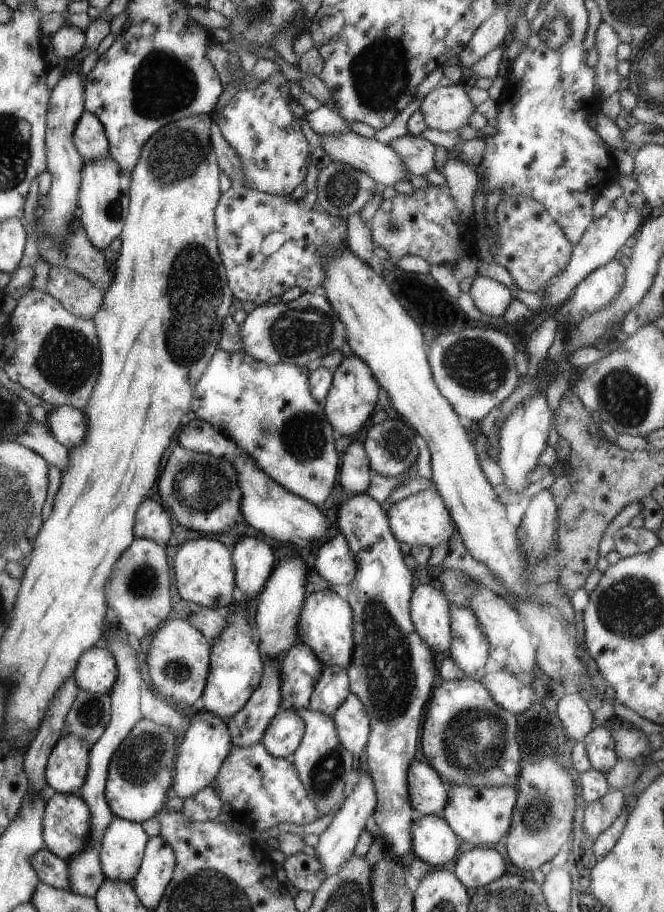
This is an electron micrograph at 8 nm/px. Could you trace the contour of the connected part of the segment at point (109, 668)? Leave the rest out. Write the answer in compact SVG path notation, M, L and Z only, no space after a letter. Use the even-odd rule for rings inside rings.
M94 645L82 654L73 675L79 689L109 695L118 678L116 658L104 645Z

